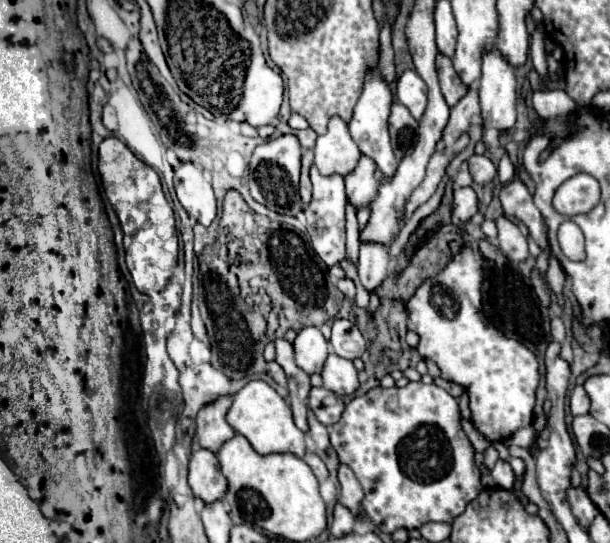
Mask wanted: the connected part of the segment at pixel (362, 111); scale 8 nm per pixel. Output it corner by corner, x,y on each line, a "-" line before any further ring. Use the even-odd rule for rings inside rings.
372,70
368,72
368,78
366,78
366,84
364,84
364,92
356,104
356,110
354,110
354,118
350,122
350,134
352,134
352,140
358,144
360,152
364,156
368,156
370,160
376,162
376,168
382,172
382,178
384,182
388,182
394,172
396,172
396,166
398,166
398,160
390,148
390,136
388,136
388,116
390,116
390,106
392,106
392,90
390,90
390,84
380,76
380,70

